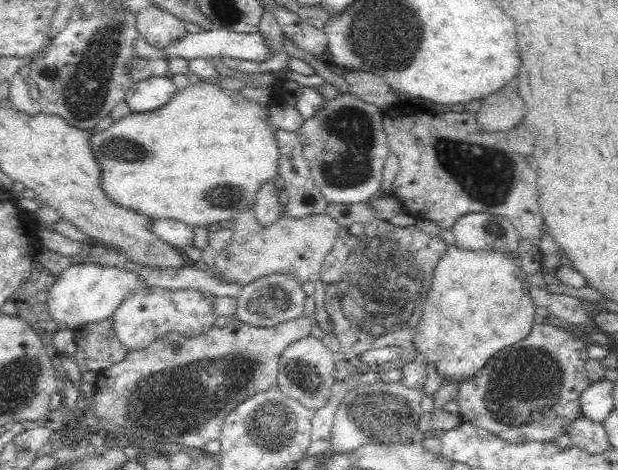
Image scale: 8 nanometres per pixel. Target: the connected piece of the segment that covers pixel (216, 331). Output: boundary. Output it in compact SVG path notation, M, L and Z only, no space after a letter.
M298 317L290 319L273 327L255 327L249 324L240 322L237 318L235 321L229 322L222 327L214 326L212 330L196 335L187 337L176 331L171 332L166 336L165 340L156 340L150 346L141 349L128 349L126 356L122 358L118 364L109 365L105 370L100 370L97 374L96 384L92 388L92 394L94 396L94 414L100 416L105 420L109 420L110 423L121 426L122 436L133 436L134 438L144 439L147 438L150 442L165 442L166 444L182 445L184 449L194 452L201 452L204 446L210 440L216 440L219 438L222 424L229 412L232 412L237 405L242 404L248 396L254 396L258 392L266 392L269 388L277 386L277 377L279 374L279 358L284 348L296 340L302 340L306 336L310 336L310 330L312 330L312 324L315 320L312 317Z

